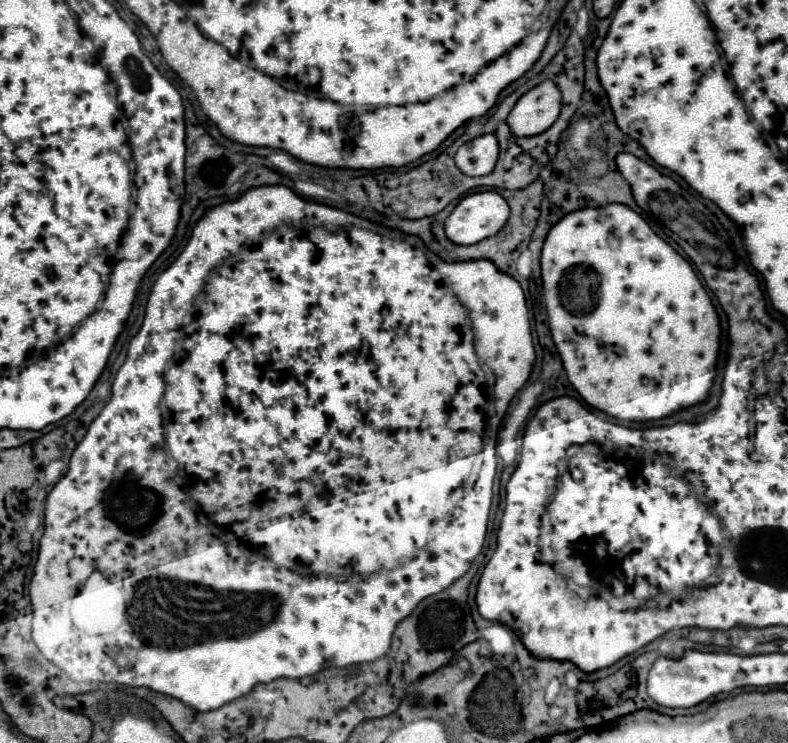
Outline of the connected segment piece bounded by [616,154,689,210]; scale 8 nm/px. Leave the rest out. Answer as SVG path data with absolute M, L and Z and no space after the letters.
M618 154L616 156L616 164L618 170L622 172L622 176L628 180L628 184L632 186L632 194L636 204L642 210L646 210L646 202L650 199L652 192L663 189L673 194L678 194L689 202L689 194L686 193L672 178L662 176L654 166L650 166L648 162L632 156L632 154Z

